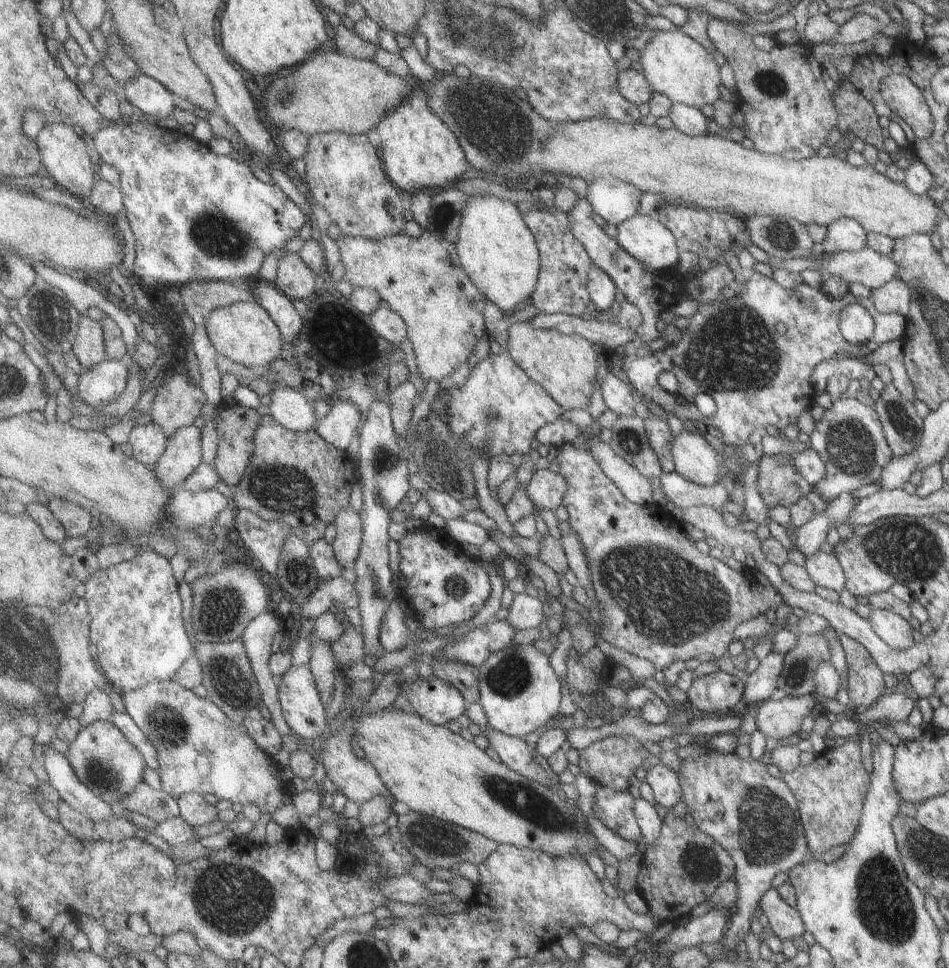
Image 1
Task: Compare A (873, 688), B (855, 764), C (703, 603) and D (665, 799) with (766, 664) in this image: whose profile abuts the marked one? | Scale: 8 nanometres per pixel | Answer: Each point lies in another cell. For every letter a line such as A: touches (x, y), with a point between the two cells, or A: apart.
A: apart
B: apart
C: apart
D: apart

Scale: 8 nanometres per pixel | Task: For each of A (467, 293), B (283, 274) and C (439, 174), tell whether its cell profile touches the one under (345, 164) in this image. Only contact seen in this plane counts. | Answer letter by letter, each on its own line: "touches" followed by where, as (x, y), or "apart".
A: touches (371, 238)
B: apart
C: touches (389, 177)

